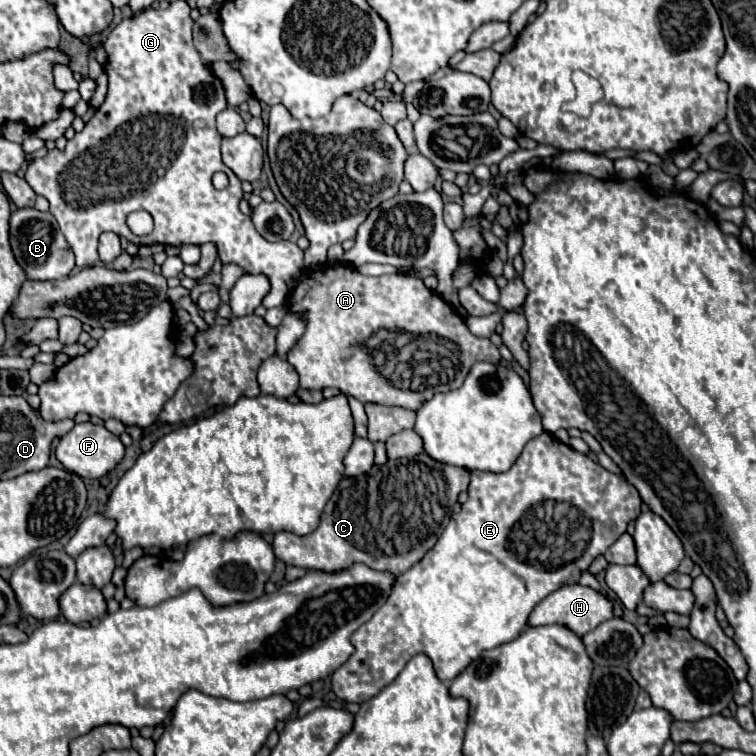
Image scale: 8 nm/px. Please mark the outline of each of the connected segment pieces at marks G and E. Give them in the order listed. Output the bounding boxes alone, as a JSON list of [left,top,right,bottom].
[[26,1,304,309],[332,433,642,703]]

